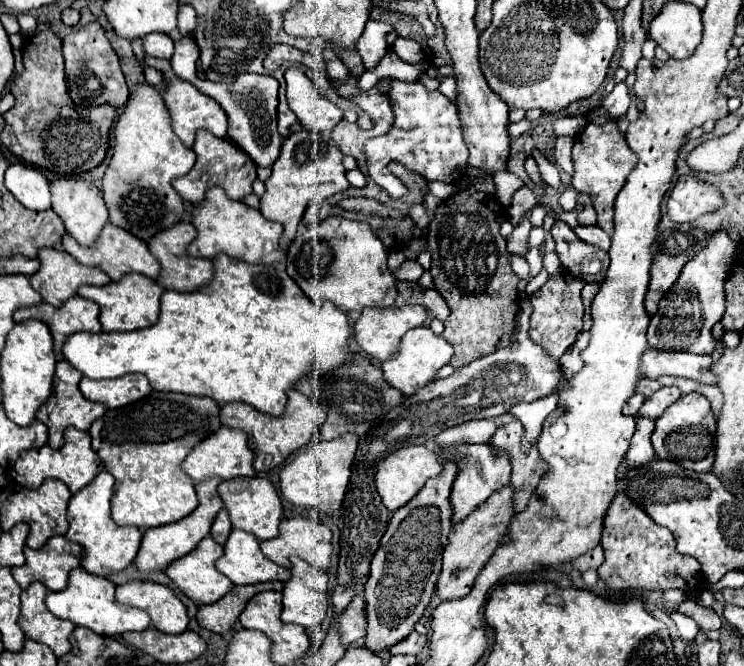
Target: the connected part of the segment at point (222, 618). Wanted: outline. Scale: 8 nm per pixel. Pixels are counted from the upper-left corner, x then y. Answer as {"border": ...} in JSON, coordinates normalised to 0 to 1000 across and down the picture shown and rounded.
{"border":[[[356,874],[356,877],[340,877],[340,880],[313,880],[308,892],[302,892],[294,904],[276,907],[265,919],[265,931],[273,943],[286,946],[292,952],[305,955],[313,946],[313,937],[321,931],[321,922],[329,916],[332,904],[356,886],[378,889],[378,874]]]}

